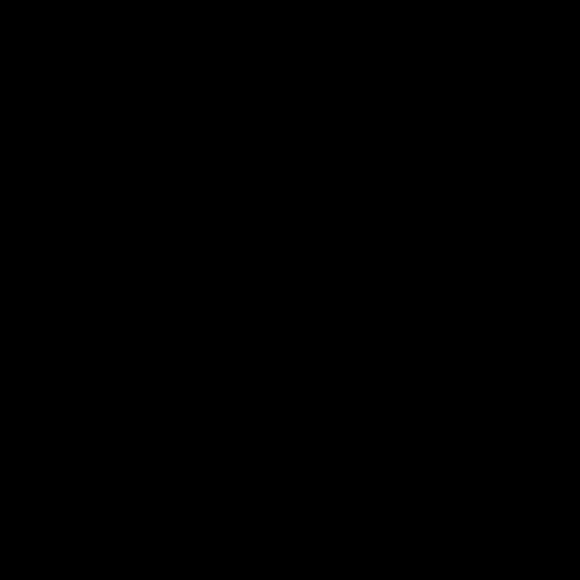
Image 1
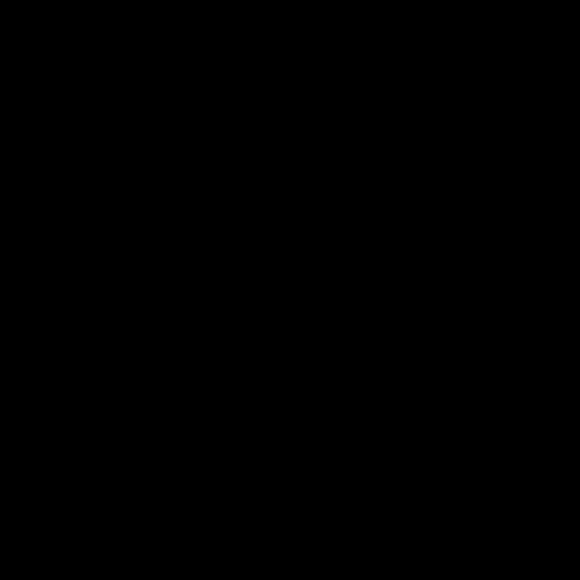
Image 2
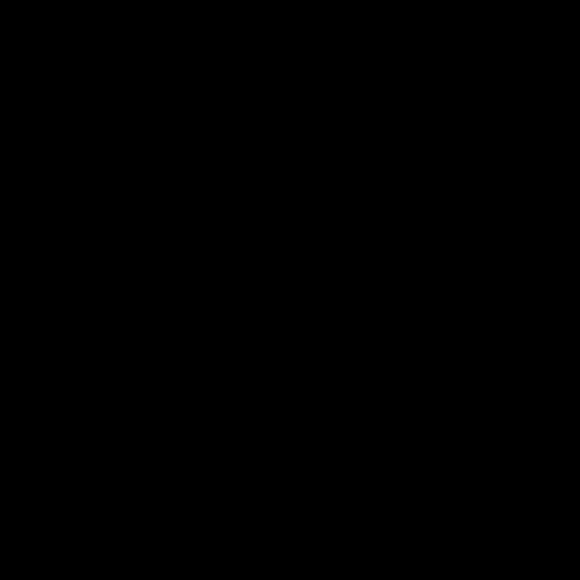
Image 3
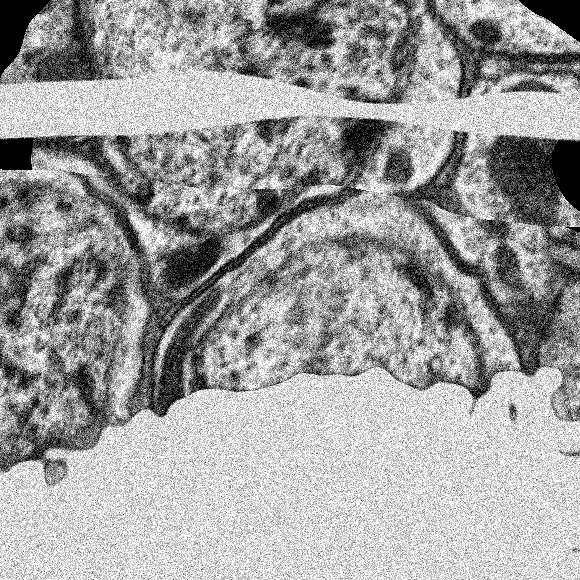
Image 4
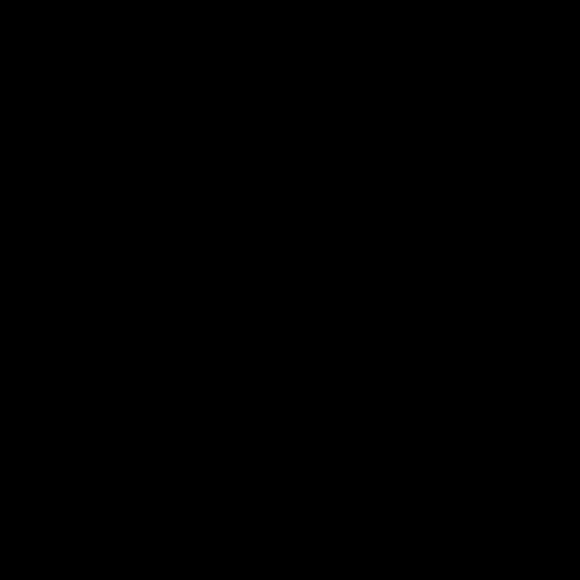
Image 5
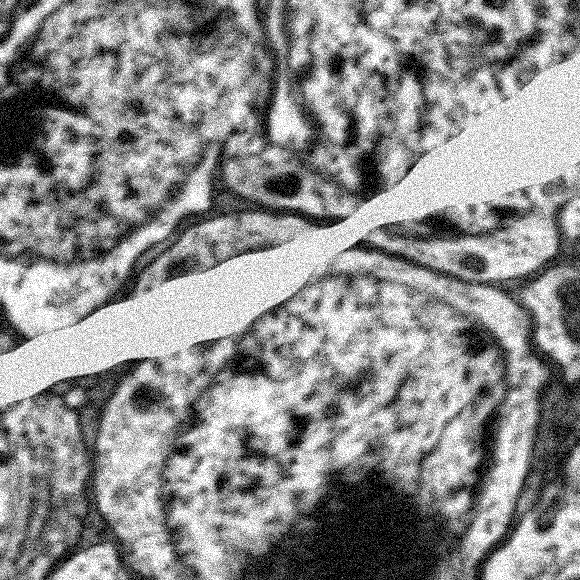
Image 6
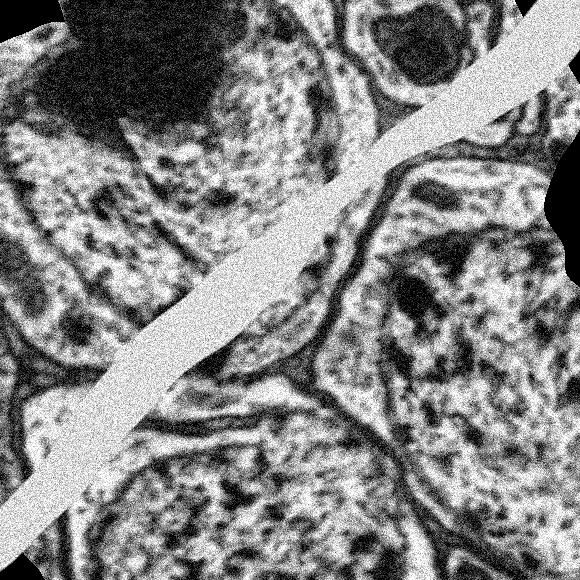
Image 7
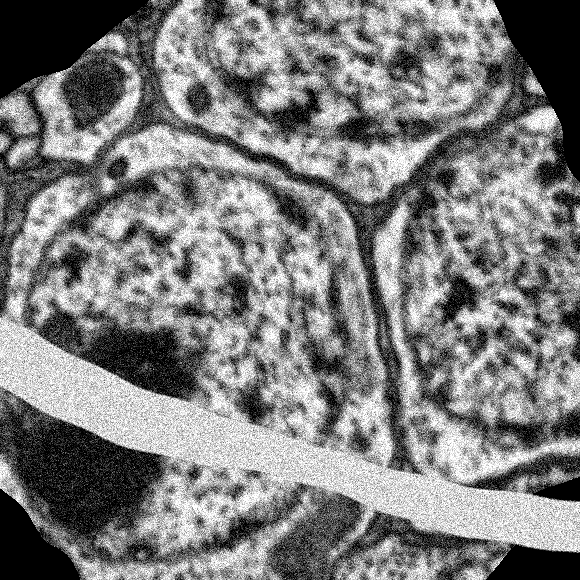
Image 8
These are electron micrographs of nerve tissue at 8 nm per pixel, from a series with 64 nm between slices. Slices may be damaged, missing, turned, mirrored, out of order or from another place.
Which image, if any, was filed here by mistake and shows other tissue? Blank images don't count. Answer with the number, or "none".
none

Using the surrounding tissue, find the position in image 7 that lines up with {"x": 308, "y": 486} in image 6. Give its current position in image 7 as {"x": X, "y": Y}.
{"x": 135, "y": 137}

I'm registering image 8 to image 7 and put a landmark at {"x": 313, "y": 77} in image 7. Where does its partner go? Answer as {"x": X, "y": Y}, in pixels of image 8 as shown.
{"x": 124, "y": 208}

